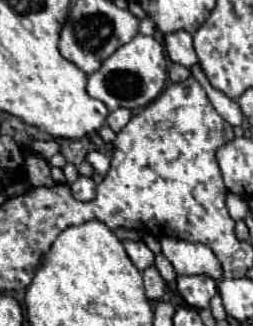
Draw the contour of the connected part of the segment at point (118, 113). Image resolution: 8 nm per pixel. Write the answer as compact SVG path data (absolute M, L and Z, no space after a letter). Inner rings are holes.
M116 109L106 119L106 123L110 125L112 131L120 131L128 121L130 121L130 111L128 109Z

